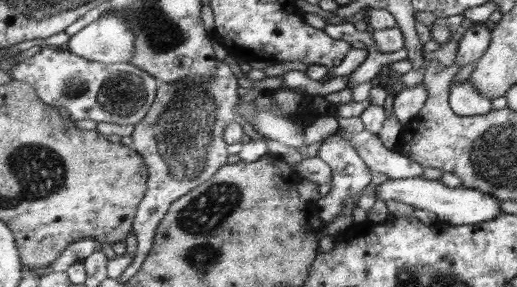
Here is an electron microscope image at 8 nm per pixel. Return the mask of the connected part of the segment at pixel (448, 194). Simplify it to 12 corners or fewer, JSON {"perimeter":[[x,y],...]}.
{"perimeter":[[405,178],[378,184],[382,202],[410,204],[450,225],[492,220],[500,200],[474,188]]}

